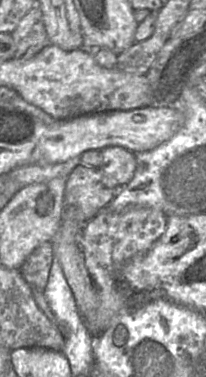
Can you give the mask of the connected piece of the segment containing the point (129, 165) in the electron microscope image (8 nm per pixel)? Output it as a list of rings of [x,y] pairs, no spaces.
[[[109,146],[101,150],[103,173],[114,180],[118,189],[130,182],[137,167],[135,153],[120,146]]]

